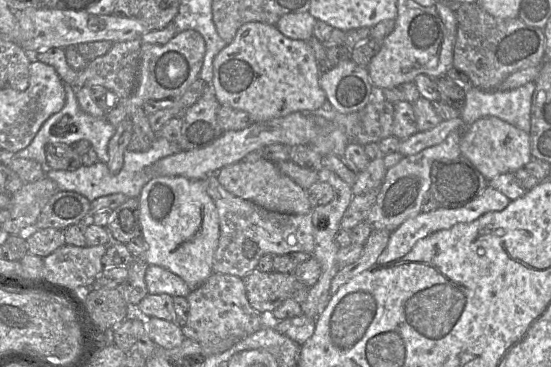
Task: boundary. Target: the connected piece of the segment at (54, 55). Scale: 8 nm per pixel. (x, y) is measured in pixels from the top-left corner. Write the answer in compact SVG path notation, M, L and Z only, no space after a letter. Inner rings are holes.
M140 39L113 43L111 49L104 55L88 62L86 67L75 70L66 61L65 49L52 47L32 55L35 59L55 68L61 80L73 88L92 87L100 85L114 91L120 99L129 97L135 90L139 79L142 42Z

